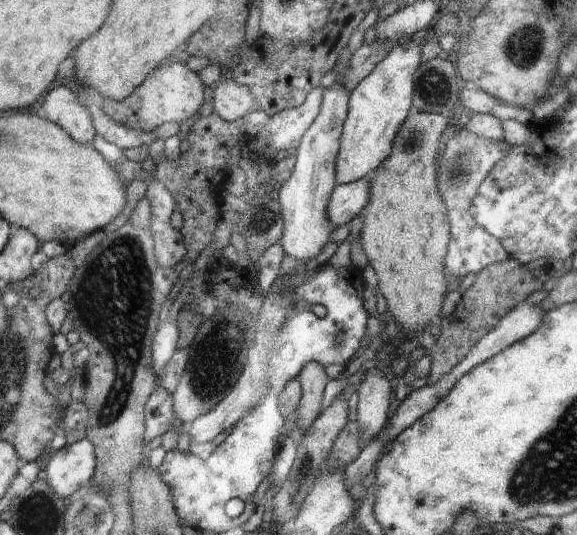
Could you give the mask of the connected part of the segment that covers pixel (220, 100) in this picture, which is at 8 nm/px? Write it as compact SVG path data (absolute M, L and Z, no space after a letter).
M225 74L214 87L212 112L219 114L225 121L237 121L251 111L253 99L247 85Z

